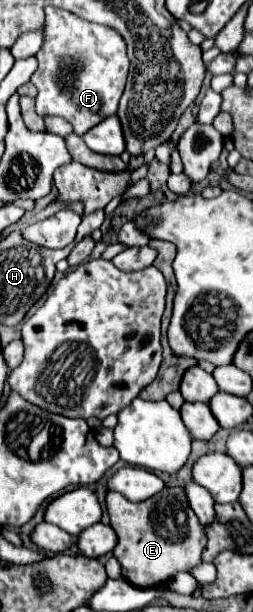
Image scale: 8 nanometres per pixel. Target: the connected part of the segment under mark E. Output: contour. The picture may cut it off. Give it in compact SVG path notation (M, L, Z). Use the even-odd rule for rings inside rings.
M165 487L155 497L133 503L121 493L107 491L105 507L109 523L117 533L113 557L119 561L123 577L137 587L157 587L167 583L175 573L189 571L201 563L205 547L205 527L187 503L181 487Z

